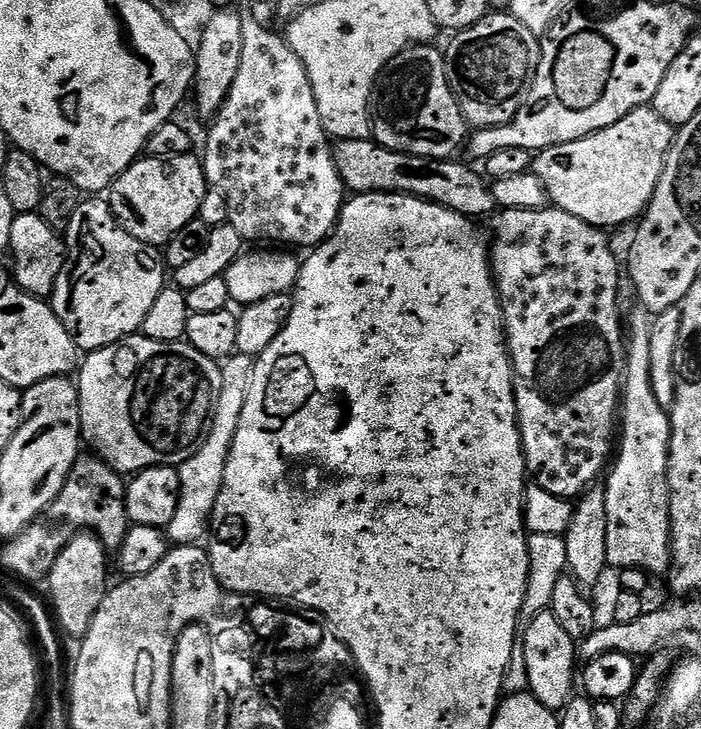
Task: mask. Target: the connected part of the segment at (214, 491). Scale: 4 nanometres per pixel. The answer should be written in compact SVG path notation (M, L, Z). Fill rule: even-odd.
M233 354L223 361L220 369L222 390L218 394L212 424L198 454L194 454L194 458L190 458L178 468L180 473L178 511L166 529L166 535L173 545L196 544L200 539L203 541L209 531L212 511L222 490L222 474L226 474L226 462L230 458L230 446L234 442L234 434L242 418L242 406L246 406L248 380L252 377L253 363L253 357L239 354Z

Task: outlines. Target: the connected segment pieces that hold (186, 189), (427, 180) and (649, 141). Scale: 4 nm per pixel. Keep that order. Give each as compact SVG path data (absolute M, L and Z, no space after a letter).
M197 155L148 156L137 160L116 179L109 191L108 201L116 220L132 237L148 247L162 248L182 227L199 217L207 189L203 161Z
M371 138L339 141L332 149L332 157L338 166L338 174L342 178L345 189L352 194L397 192L407 196L417 196L446 206L469 218L488 215L491 217L498 208L489 181L479 171L476 173L471 168L473 167L471 163L459 164L459 159L456 158L435 160L425 156L395 152L384 148Z
M650 106L636 108L626 114L622 122L606 126L606 130L598 130L574 142L562 142L558 146L543 148L535 153L530 171L539 178L542 186L546 186L549 201L566 214L574 214L574 218L582 218L582 222L601 230L620 228L623 224L631 225L639 221L648 209L648 203L654 198L654 190L658 186L658 178L662 176L666 154L673 139L674 128L666 122L666 118L660 118Z

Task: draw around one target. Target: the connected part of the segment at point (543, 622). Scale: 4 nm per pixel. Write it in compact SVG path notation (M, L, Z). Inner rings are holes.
M549 610L538 614L528 624L522 628L522 647L526 658L526 674L530 678L528 691L532 694L532 699L542 702L542 706L553 710L562 710L568 705L568 701L574 695L574 689L578 684L578 644L577 641L566 634L566 629L554 618L554 614Z

